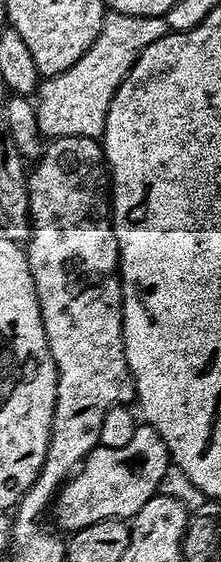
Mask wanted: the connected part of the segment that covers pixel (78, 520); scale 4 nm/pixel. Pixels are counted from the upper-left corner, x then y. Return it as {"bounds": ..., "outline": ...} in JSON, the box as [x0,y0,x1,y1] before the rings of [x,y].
{"bounds":[53,425,168,533],"outline":[[[146,425],[136,426],[133,441],[129,441],[129,445],[121,445],[121,449],[94,447],[71,478],[59,488],[59,494],[53,500],[54,526],[60,532],[74,533],[89,525],[97,525],[97,521],[134,519],[141,505],[158,492],[161,477],[165,477],[168,466],[165,441]]]}

